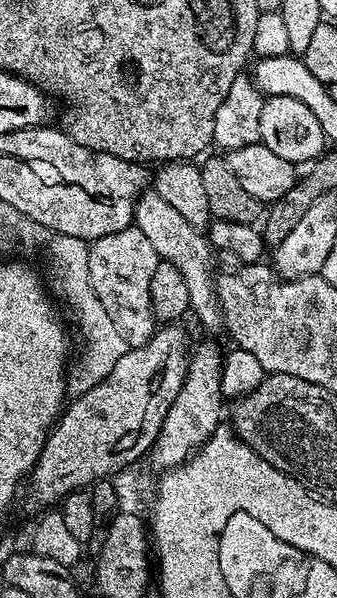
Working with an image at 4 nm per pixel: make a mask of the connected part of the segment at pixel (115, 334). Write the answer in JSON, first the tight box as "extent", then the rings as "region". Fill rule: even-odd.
{"extent":[48,233,129,397],"region":[[[55,233],[48,250],[52,256],[52,288],[70,308],[82,338],[82,354],[65,379],[65,389],[73,397],[92,389],[110,374],[115,363],[129,350],[128,343],[114,326],[106,310],[102,310],[93,294],[89,280],[89,250],[87,241],[70,235]]]}

